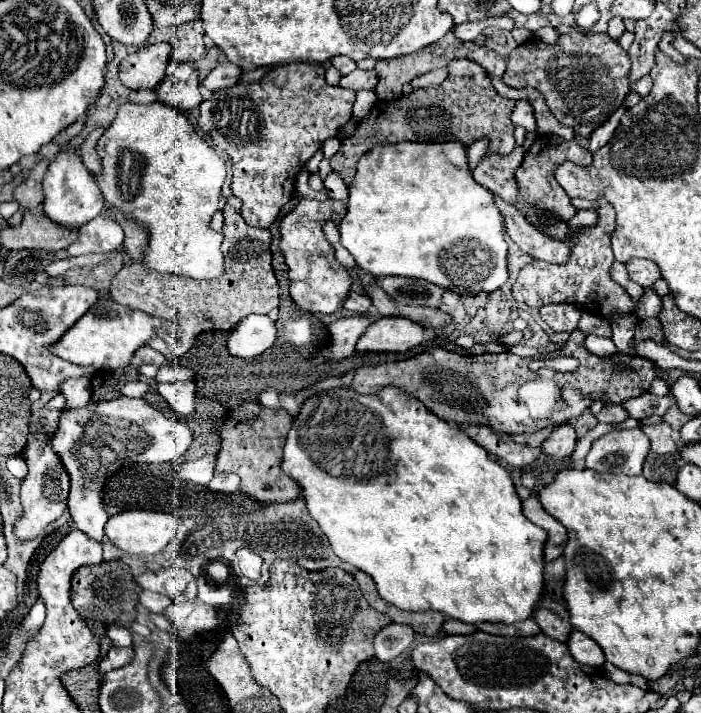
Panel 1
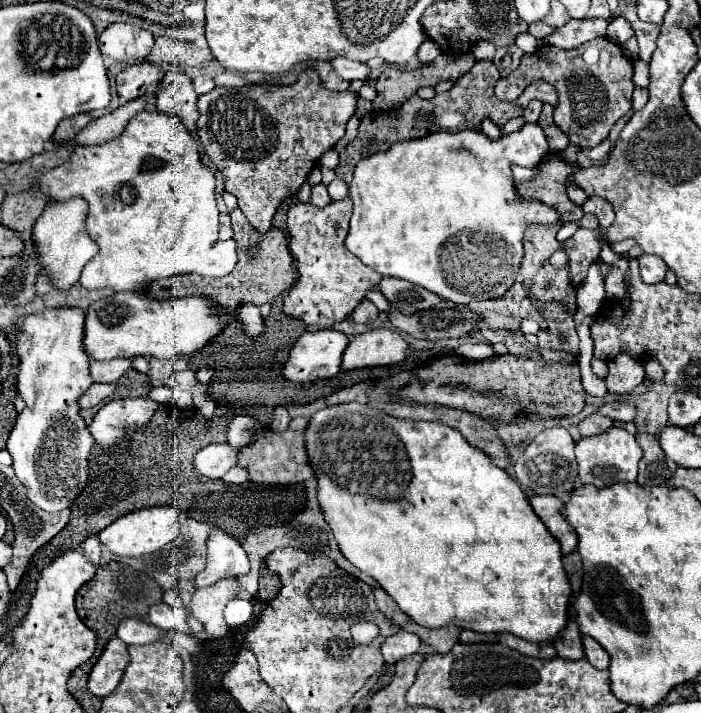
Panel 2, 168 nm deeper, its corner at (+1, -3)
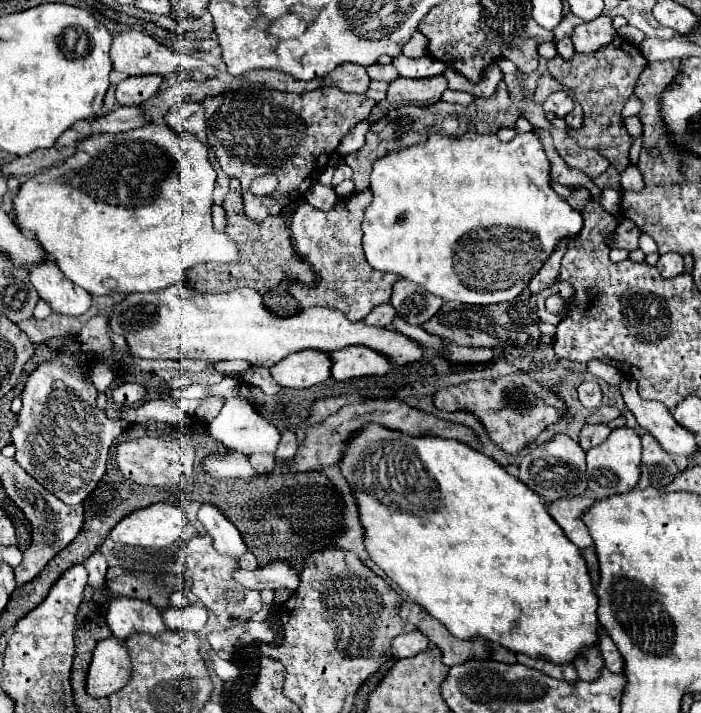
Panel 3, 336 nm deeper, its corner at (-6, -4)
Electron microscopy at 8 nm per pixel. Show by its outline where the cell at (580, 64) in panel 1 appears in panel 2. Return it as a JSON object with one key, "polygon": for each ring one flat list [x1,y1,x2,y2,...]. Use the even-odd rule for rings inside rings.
{"polygon":[[595,38,591,42,591,60,585,60,583,54,585,46,573,50,543,46,537,54,525,54,521,66,497,82,495,94,499,100,517,100,533,80,547,80,559,92,555,124,569,136,571,144,579,148,595,148,609,136,613,124,631,108,633,62,625,58,623,48,609,38]]}

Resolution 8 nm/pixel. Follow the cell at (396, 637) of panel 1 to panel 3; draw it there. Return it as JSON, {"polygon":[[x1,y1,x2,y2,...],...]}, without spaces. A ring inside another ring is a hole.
{"polygon":[[404,633,392,639,392,657,394,659,406,659,406,657,414,657,418,653,422,653,428,647,428,639,420,633]]}

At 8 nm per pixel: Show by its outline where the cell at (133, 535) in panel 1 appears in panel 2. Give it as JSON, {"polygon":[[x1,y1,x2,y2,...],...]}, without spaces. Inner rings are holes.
{"polygon":[[153,506,153,508,143,508,137,512,129,512,109,524,103,532,99,532,101,544,111,550,117,556,143,556,157,552,165,544,169,544,177,534,179,534,179,524,177,524,179,510,173,506]]}

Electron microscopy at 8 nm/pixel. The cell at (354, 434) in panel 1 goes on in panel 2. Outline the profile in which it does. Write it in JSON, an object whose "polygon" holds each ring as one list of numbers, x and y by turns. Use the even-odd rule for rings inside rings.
{"polygon":[[349,402,349,404,329,406,313,414,305,436,307,436,309,462,313,464,319,480,319,504,325,512,325,520,329,522,343,556,349,562,353,562,359,570,375,578,379,586,389,596,393,596,399,608,405,614,409,614,417,624,425,628,441,628,447,624,455,624,461,630,473,630,473,632,485,632,485,634,507,632,507,634,517,634,517,638,527,638,529,642,553,642,557,634,567,626,567,606,571,604,573,590,563,570,561,546,557,538,547,530,541,518,533,512,519,484,505,470,495,466,487,454,469,446,469,442,465,442,461,432,449,426,441,426,441,422,401,420,377,408,371,408,367,404]]}

